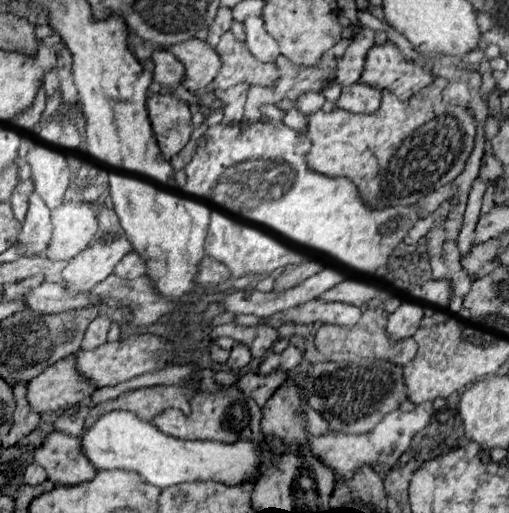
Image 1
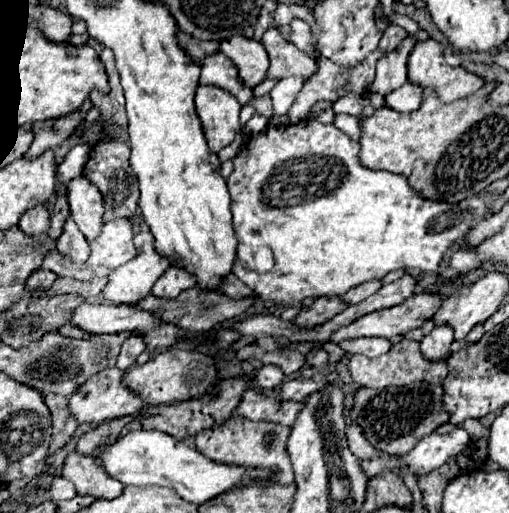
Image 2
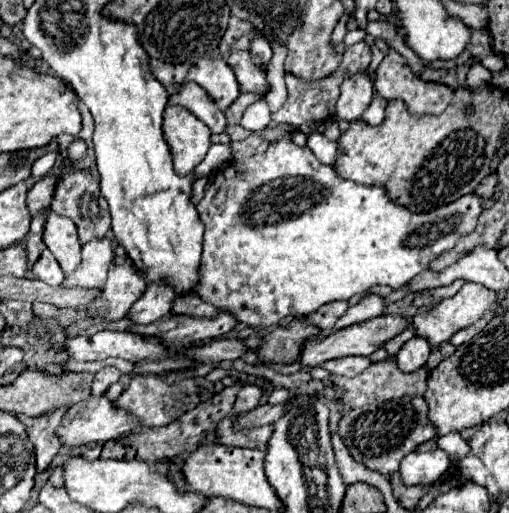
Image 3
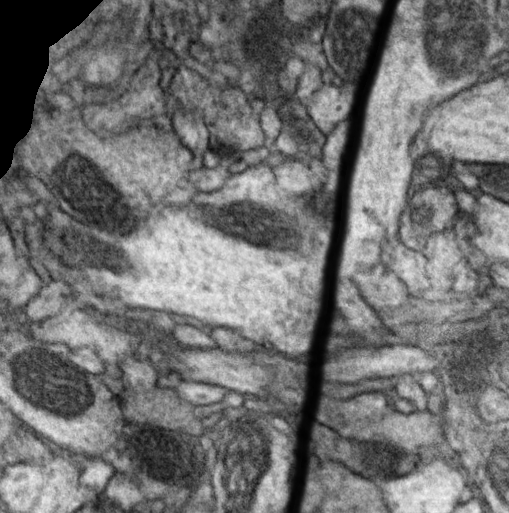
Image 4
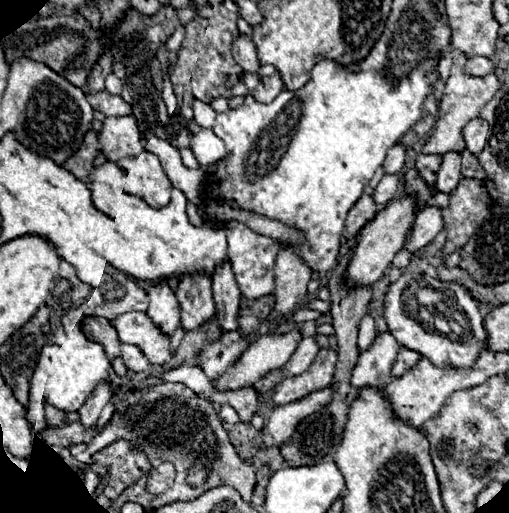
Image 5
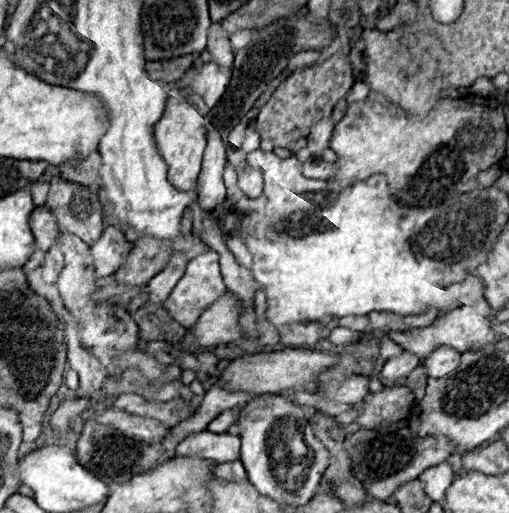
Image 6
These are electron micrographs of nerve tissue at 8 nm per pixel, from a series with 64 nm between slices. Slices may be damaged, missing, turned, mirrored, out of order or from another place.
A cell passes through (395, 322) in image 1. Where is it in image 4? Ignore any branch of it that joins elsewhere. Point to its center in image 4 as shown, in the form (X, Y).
(139, 376)

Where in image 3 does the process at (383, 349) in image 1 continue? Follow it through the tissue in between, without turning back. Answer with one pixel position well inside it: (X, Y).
(383, 382)

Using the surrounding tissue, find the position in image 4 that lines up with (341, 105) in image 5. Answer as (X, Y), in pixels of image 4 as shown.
(164, 243)

